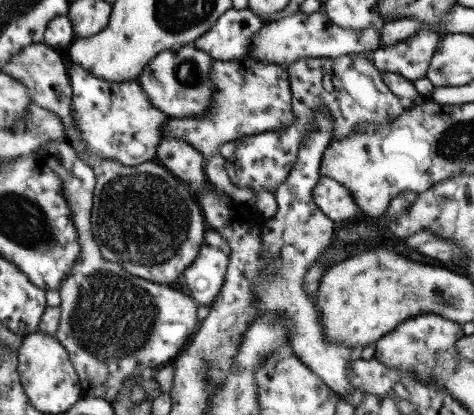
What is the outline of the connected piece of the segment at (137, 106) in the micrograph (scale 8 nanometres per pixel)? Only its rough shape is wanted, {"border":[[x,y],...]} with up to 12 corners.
{"border":[[69,67],[75,127],[91,153],[156,161],[169,116],[137,79]]}

